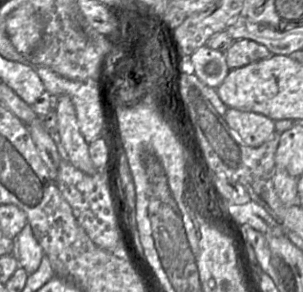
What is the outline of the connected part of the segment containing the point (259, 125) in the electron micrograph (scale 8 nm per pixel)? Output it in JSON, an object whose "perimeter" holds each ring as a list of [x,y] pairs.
{"perimeter":[[[228,108],[223,118],[237,137],[250,147],[262,145],[276,131],[274,120],[255,112]]]}

